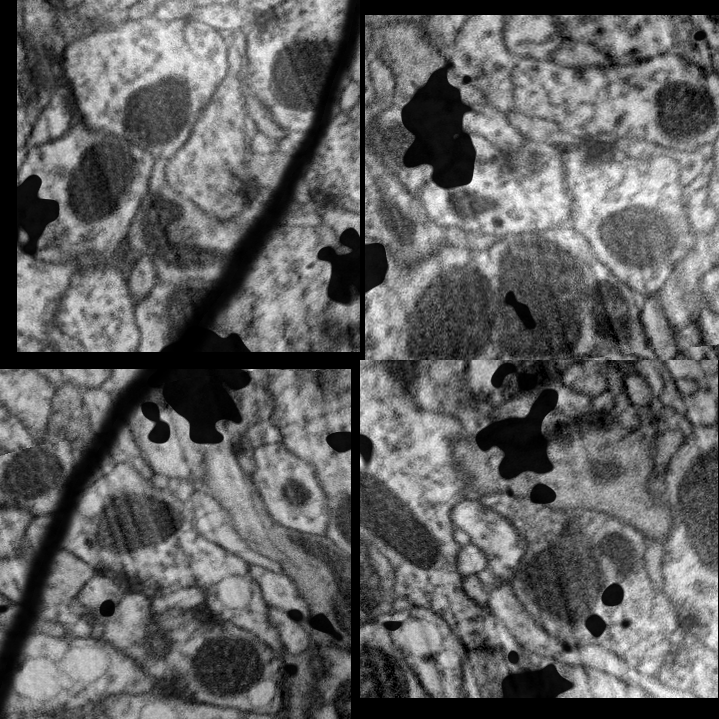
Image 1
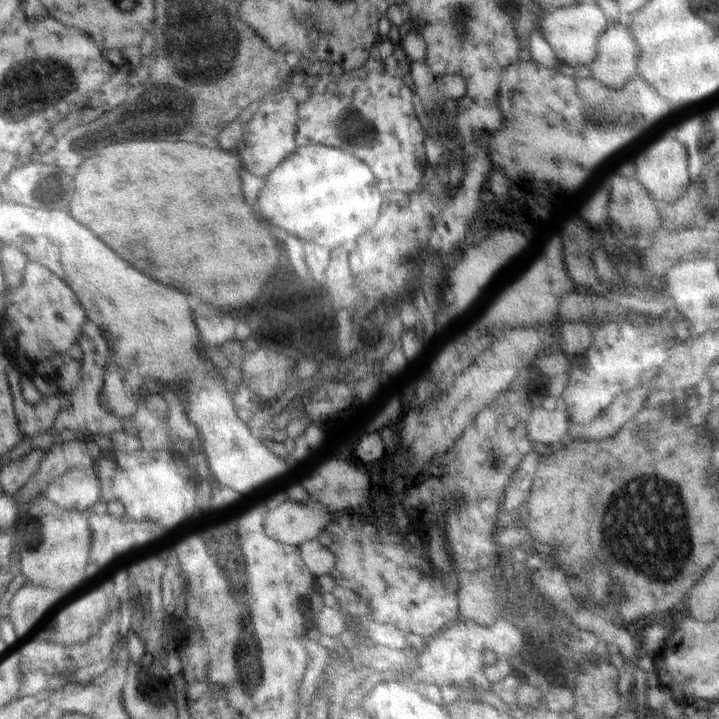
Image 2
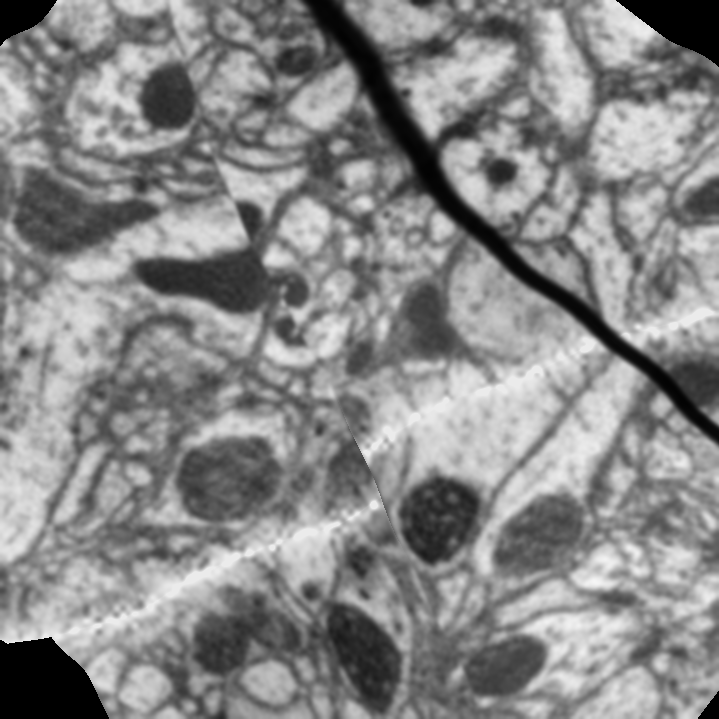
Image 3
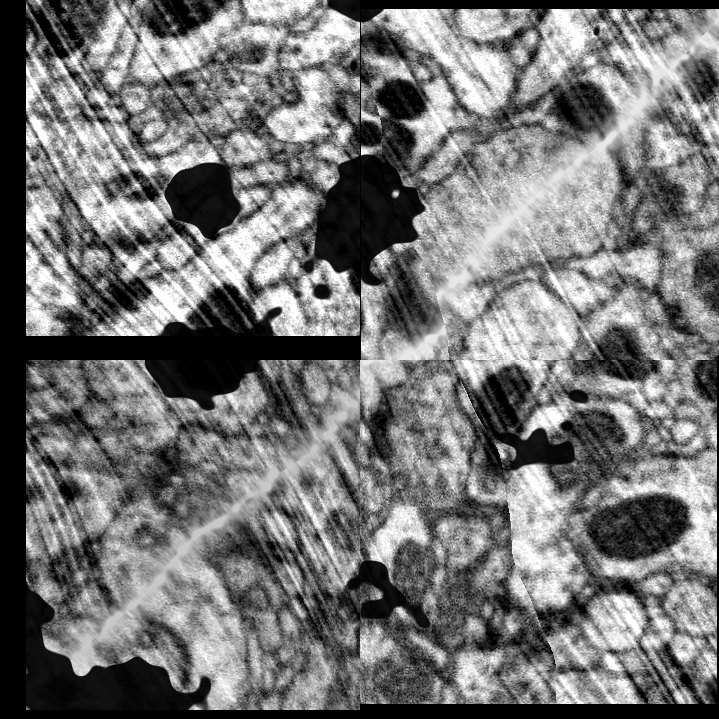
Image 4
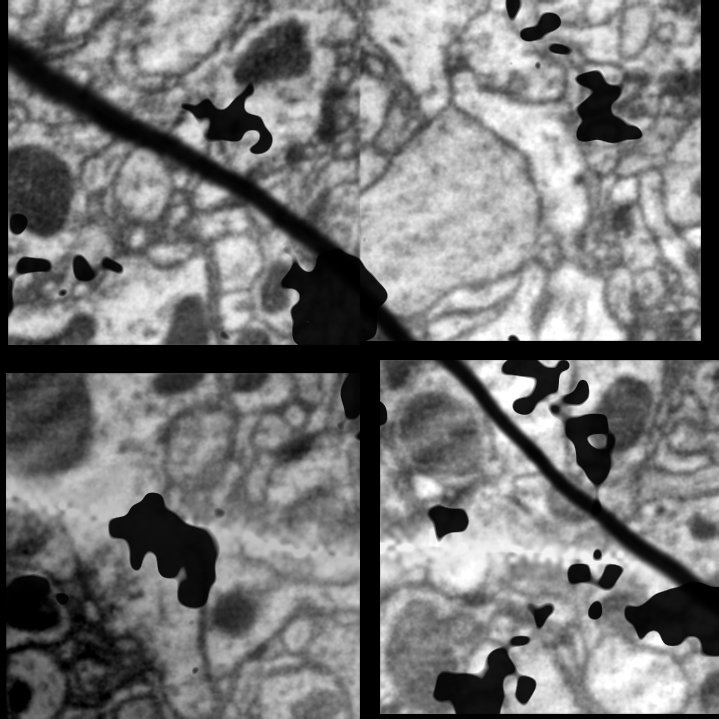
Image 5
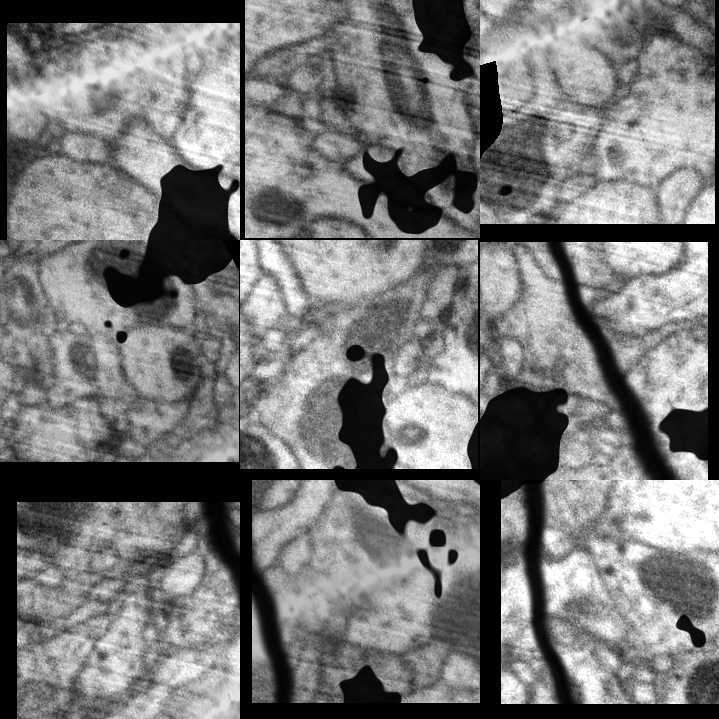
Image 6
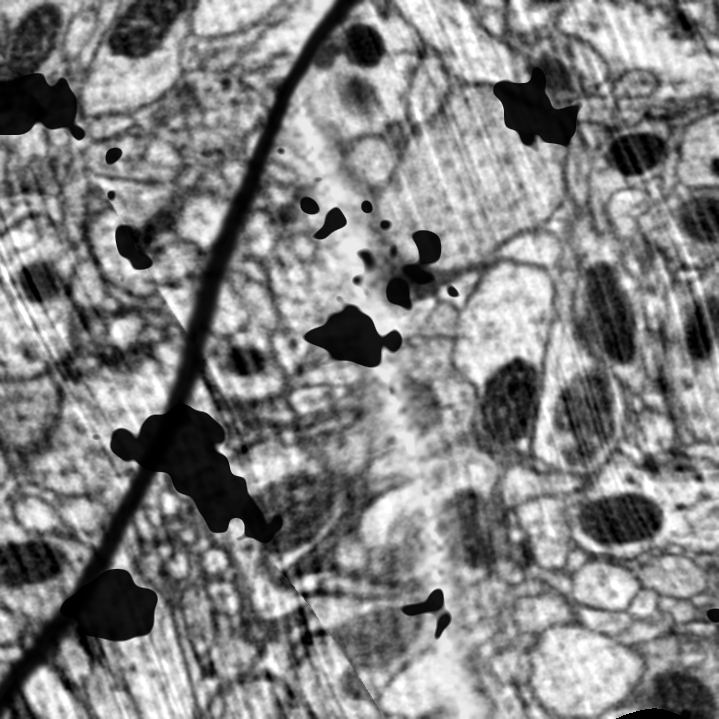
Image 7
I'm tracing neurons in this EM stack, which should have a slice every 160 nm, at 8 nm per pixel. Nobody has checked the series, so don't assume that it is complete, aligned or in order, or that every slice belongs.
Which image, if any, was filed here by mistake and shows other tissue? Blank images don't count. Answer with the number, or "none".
1

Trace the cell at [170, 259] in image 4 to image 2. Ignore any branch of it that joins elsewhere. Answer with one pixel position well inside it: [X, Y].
[319, 559]

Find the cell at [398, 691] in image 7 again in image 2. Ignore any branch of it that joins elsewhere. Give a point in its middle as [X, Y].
[664, 171]

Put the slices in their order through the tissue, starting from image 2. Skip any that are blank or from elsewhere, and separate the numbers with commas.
2, 6, 4, 7, 3, 5

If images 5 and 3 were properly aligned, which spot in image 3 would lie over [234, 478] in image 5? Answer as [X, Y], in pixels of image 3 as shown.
[192, 399]

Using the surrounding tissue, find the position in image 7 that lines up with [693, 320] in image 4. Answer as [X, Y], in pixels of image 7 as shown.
[659, 250]

